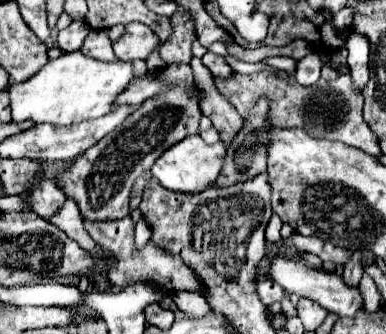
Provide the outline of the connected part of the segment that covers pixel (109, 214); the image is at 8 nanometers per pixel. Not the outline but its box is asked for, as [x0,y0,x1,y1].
[60,64,200,220]

